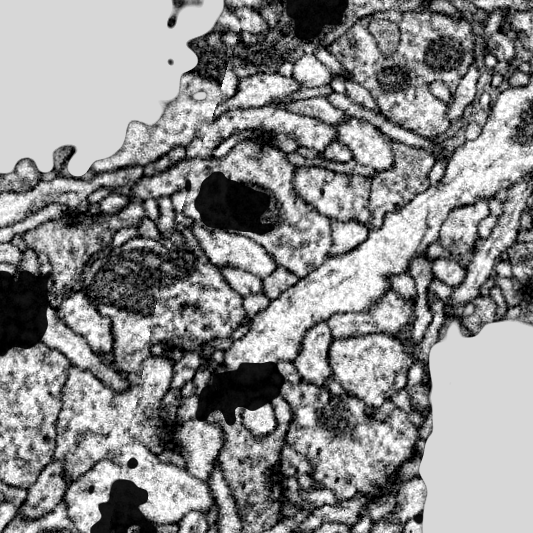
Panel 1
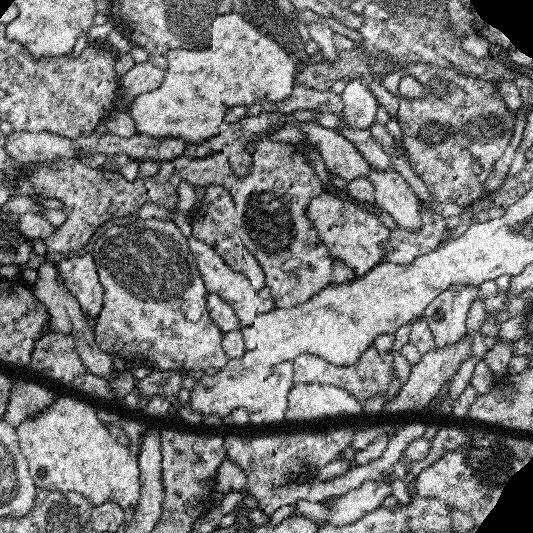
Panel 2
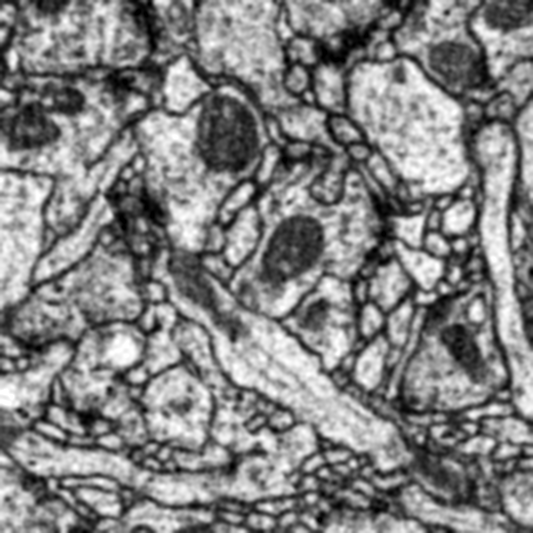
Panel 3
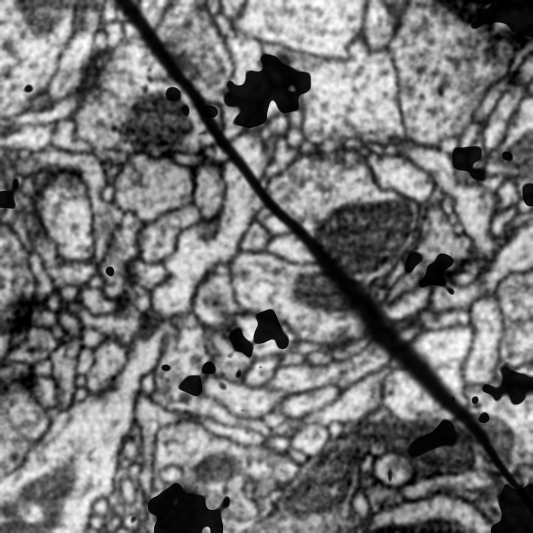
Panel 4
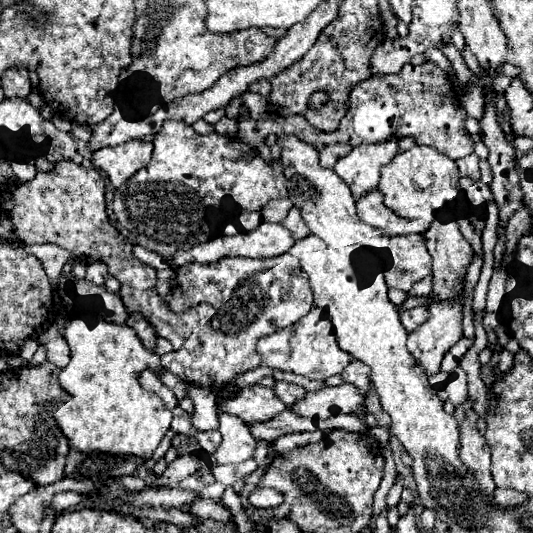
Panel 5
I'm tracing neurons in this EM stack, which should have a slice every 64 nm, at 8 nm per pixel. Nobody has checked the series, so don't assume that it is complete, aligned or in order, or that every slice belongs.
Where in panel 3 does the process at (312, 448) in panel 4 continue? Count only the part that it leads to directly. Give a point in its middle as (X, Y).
(426, 269)

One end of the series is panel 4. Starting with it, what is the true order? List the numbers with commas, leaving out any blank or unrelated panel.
4, 1, 2, 5, 3

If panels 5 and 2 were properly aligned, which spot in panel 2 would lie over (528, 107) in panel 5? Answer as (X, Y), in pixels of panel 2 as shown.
(369, 505)

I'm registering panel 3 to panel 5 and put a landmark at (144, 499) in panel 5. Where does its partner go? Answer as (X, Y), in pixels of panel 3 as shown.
(498, 182)

